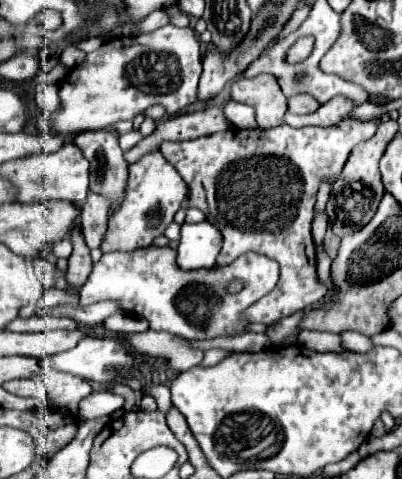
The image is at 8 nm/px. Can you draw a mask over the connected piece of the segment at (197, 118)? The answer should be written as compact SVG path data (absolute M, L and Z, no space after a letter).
M211 105L193 113L181 113L175 117L169 117L165 121L159 121L157 129L145 137L141 143L137 143L131 151L125 153L125 161L131 165L139 161L149 151L155 151L163 139L167 141L185 141L185 139L197 139L205 135L213 135L219 131L231 129L231 123L227 121L223 109L219 105Z

